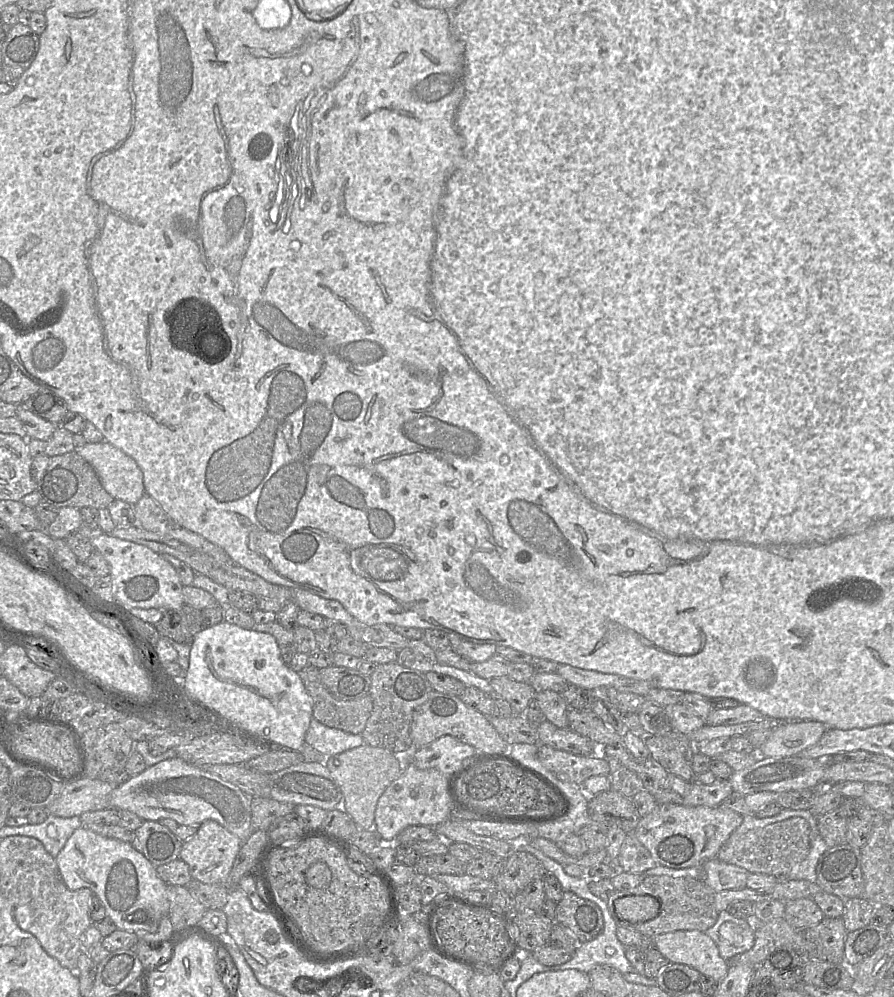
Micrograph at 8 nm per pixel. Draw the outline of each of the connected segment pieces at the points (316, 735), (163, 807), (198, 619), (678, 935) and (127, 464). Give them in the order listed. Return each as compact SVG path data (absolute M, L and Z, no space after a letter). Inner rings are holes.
M313 718L305 735L305 741L323 758L340 754L364 744L361 734L352 734L321 724Z
M179 757L166 759L149 766L115 787L110 793L110 807L108 808L129 810L143 820L159 821L169 818L178 824L192 825L197 829L205 820L214 820L236 835L241 842L246 841L252 833L251 797L218 775L191 765Z
M186 604L177 610L164 611L155 627L161 637L189 645L192 645L197 633L204 629L201 610Z
M681 930L661 934L653 939L653 945L670 963L689 965L717 981L722 981L728 974L730 963L720 955L716 943L705 932Z
M108 441L86 443L76 451L95 470L114 499L135 505L145 494L143 472L133 458Z

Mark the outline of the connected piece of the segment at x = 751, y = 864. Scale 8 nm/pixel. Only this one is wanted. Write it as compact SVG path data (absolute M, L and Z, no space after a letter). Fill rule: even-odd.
M793 817L763 828L750 830L745 834L737 834L737 829L735 829L715 858L744 868L751 874L767 874L778 879L786 879L787 874L794 866L807 857L810 849L810 827L808 822L803 818Z

